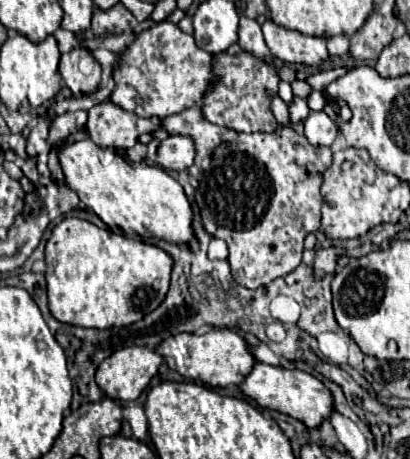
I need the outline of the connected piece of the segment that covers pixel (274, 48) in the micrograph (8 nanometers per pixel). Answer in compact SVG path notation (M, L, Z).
M273 20L263 24L265 42L275 58L285 64L309 64L319 66L329 54L325 46L325 38L307 36L297 30L287 30Z

